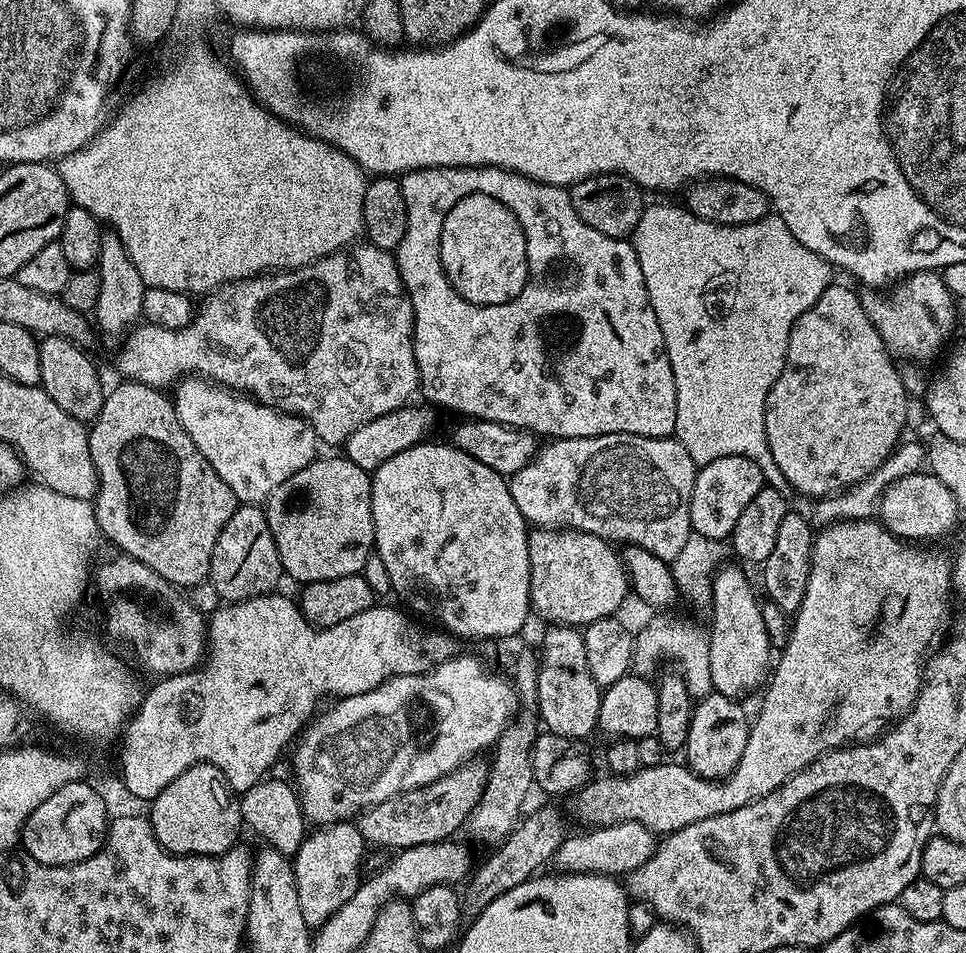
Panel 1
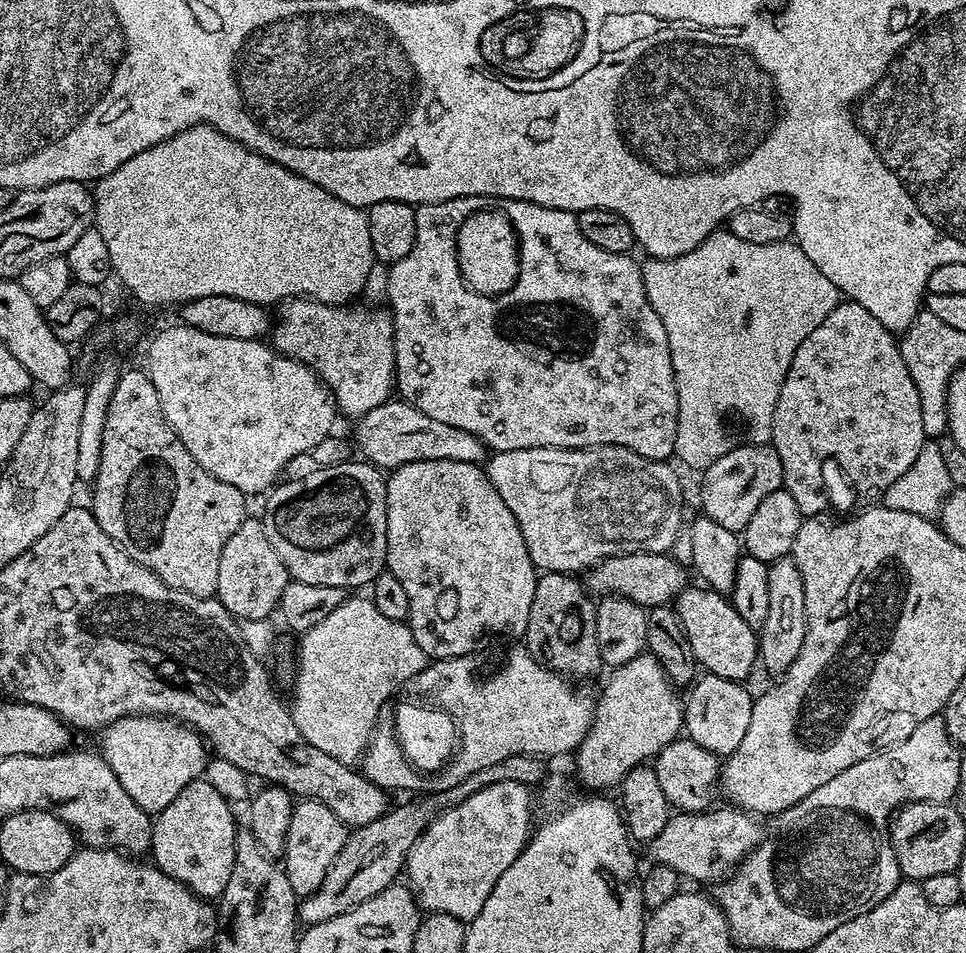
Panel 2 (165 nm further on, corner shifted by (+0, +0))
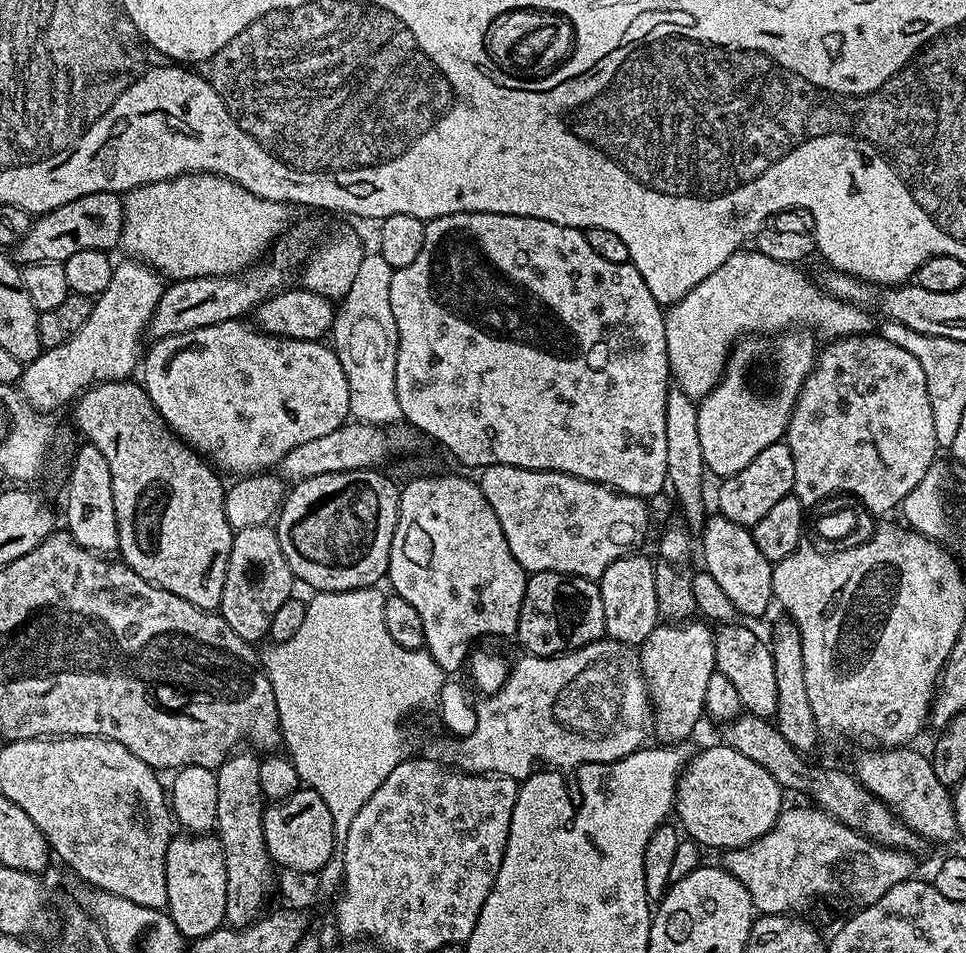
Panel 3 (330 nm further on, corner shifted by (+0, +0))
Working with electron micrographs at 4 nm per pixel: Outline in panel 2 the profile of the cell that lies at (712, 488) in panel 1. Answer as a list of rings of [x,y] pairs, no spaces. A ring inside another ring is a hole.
[[[737,443],[714,466],[704,469],[700,480],[700,504],[703,515],[709,516],[718,526],[737,534],[743,533],[746,522],[754,510],[774,490],[784,487],[782,458],[772,449],[771,443]]]

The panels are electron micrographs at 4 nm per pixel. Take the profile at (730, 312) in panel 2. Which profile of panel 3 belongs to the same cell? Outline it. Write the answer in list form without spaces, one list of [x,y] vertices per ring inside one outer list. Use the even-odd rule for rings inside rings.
[[[738,250],[726,258],[726,262],[722,262],[722,266],[710,274],[710,278],[702,278],[698,286],[691,288],[678,303],[671,305],[664,313],[664,325],[668,370],[675,387],[681,388],[694,401],[703,400],[720,381],[734,345],[749,334],[779,334],[789,330],[821,328],[828,338],[839,338],[877,331],[878,320],[871,311],[835,300],[823,287],[816,285],[815,288],[802,269],[794,264],[774,262],[774,258],[766,258],[766,254],[755,250]]]

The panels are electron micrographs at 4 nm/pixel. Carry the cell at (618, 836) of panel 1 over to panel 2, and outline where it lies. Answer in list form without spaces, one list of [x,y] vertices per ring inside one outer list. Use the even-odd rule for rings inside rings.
[[[735,806],[723,807],[706,812],[677,811],[666,822],[662,834],[647,845],[651,859],[662,866],[670,866],[681,878],[689,876],[692,880],[719,882],[731,876],[760,844],[761,821],[753,813]]]

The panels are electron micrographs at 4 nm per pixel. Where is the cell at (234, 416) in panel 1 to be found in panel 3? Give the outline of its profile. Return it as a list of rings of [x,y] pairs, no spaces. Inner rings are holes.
[[[231,320],[214,326],[202,326],[198,330],[190,330],[186,334],[174,334],[155,341],[152,349],[145,351],[142,356],[142,383],[148,391],[150,402],[156,407],[156,413],[164,419],[165,424],[172,429],[180,440],[187,442],[197,453],[209,452],[217,456],[232,474],[260,474],[271,466],[279,465],[280,459],[294,446],[302,446],[302,442],[311,442],[314,438],[322,438],[330,434],[330,430],[338,430],[350,416],[350,386],[346,382],[346,374],[342,370],[342,362],[338,362],[335,352],[327,343],[318,340],[291,340],[285,336],[270,336],[261,332],[251,323]]]

